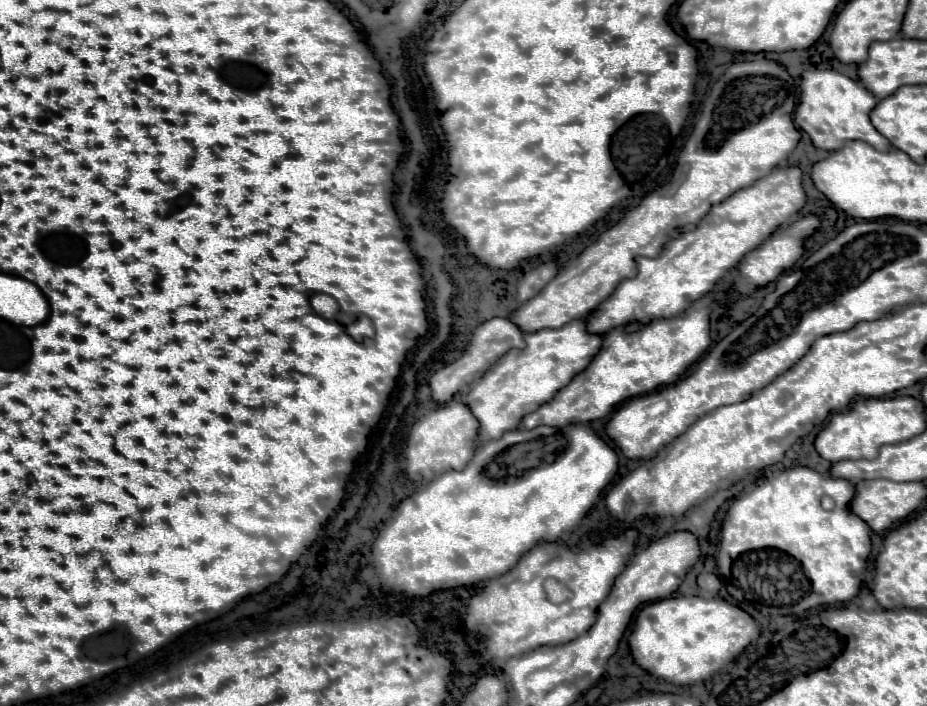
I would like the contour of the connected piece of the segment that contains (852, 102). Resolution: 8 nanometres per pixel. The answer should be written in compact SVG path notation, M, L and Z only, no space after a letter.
M808 70L802 74L802 96L794 112L796 126L812 138L812 144L822 150L838 150L850 140L862 140L880 152L890 152L890 142L872 126L870 112L878 104L874 94L860 82L836 70Z

